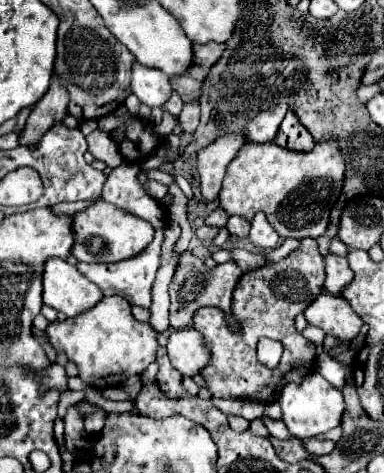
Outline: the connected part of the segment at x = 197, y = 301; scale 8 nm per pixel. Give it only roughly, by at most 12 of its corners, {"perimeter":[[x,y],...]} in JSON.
{"perimeter":[[180,255],[170,283],[170,325],[184,329],[196,309],[230,309],[242,277],[234,261],[206,265]]}

